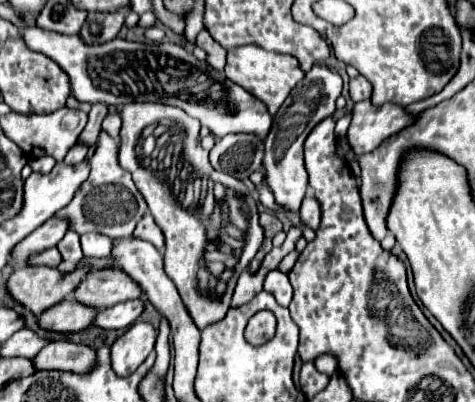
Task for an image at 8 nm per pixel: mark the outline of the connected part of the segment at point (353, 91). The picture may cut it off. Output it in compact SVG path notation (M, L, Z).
M363 76L353 78L353 80L349 82L349 94L351 94L351 98L353 98L355 102L371 98L371 82L369 82L367 78L363 78Z

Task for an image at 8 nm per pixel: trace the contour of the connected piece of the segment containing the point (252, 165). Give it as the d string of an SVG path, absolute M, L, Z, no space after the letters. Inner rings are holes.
M229 134L215 142L209 160L215 170L235 178L249 178L251 172L261 170L263 142L249 134Z

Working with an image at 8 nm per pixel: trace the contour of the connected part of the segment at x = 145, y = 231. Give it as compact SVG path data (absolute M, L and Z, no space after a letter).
M149 212L139 220L139 224L133 230L133 236L139 238L139 240L151 242L159 252L163 252L163 248L165 248L163 246L163 232L159 230L159 226L155 224L155 220Z

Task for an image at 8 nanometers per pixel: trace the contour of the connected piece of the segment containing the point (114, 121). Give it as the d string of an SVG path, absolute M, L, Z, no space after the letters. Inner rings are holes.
M111 114L111 116L107 116L107 118L103 120L101 128L103 128L109 136L119 138L119 128L121 128L121 118L119 118L119 114Z

